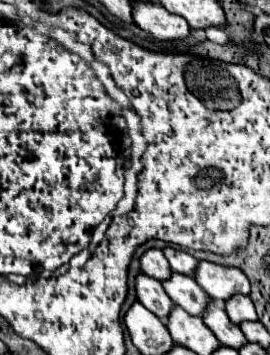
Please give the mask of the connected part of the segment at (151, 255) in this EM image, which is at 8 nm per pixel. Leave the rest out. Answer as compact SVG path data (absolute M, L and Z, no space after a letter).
M150 249L142 255L140 259L140 265L142 265L142 271L158 281L166 281L166 277L170 277L172 269L170 269L170 263L166 261L164 253L160 249Z

